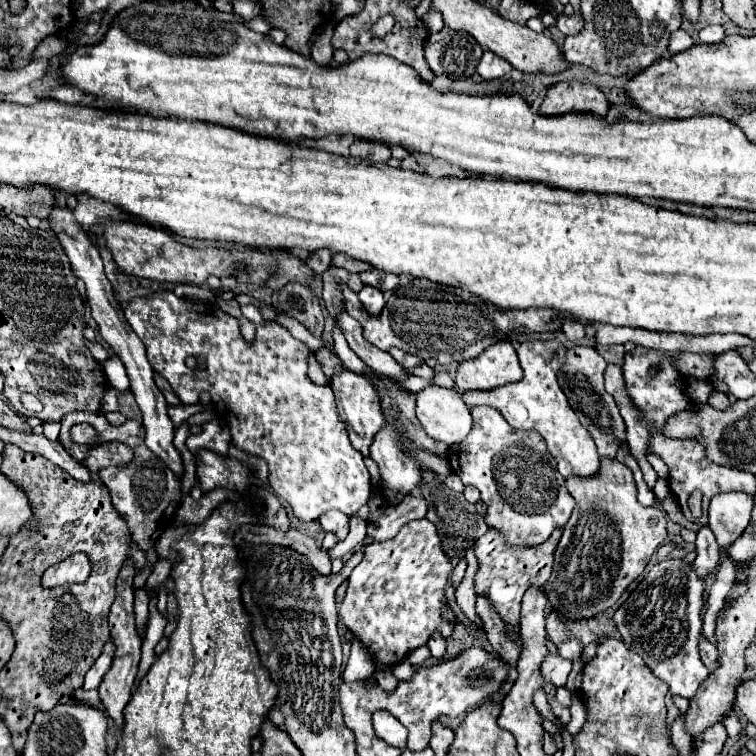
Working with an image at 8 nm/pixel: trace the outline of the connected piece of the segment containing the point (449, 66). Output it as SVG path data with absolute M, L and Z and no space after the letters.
M444 26L424 46L424 56L434 74L468 78L482 58L480 44L468 32L454 32Z

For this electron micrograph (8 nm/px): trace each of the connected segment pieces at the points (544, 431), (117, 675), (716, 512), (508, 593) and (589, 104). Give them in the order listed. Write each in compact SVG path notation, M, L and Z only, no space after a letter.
M558 340L542 342L522 342L518 346L518 358L520 366L524 370L524 378L514 384L500 386L496 390L488 392L468 392L460 394L468 406L490 406L496 408L506 422L516 430L536 430L542 434L542 438L548 444L548 452L558 460L558 470L564 478L570 476L592 476L598 474L600 468L600 456L596 450L596 444L592 442L592 436L588 430L580 424L576 414L572 412L564 392L558 386L556 372L566 360L566 348Z
M128 560L124 564L124 568L120 570L118 578L116 578L116 600L112 604L110 610L110 634L114 638L116 644L116 654L114 654L114 662L110 672L104 676L98 692L100 692L100 700L106 708L106 712L110 714L110 718L116 722L118 730L124 726L124 706L128 704L130 696L132 696L132 688L134 688L134 678L138 672L138 662L140 662L140 644L142 640L136 634L136 626L134 626L134 590L132 590L132 580L134 580L134 566L132 560Z
M726 492L718 494L710 502L710 520L708 526L716 536L720 548L728 550L728 546L740 538L750 522L754 506L754 496L744 492Z
M488 530L472 546L472 550L474 550L476 558L478 558L478 572L474 576L474 590L476 590L478 596L486 596L490 600L490 604L496 608L498 616L506 624L506 632L520 646L522 646L522 642L520 642L518 622L520 622L522 596L530 586L542 588L546 584L546 580L548 580L548 576L552 572L554 550L558 546L560 536L562 536L562 530L554 530L552 536L544 544L516 550L516 548L508 548L504 544L504 534L500 534L498 530Z
M568 82L568 84L556 84L548 88L544 102L538 108L538 114L542 116L562 116L562 114L596 114L606 116L608 112L608 100L602 90L598 90L592 84L582 82Z

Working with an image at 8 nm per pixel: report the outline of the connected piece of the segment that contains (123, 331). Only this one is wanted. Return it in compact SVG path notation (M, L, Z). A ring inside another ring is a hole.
M54 206L52 208L52 214L48 216L48 222L50 222L50 228L54 230L56 238L60 240L68 260L70 260L70 266L74 270L74 276L84 280L86 284L86 298L88 298L88 304L92 308L92 318L98 322L98 330L104 338L104 342L110 346L110 350L124 362L126 370L128 370L128 378L130 378L130 388L132 388L132 394L142 410L142 416L144 416L144 428L146 428L146 444L150 450L154 450L168 466L170 470L174 470L176 476L182 476L184 468L182 468L182 458L180 454L176 452L174 444L172 444L172 438L174 438L174 424L172 420L168 418L166 414L166 400L162 396L162 392L156 388L152 376L154 376L154 370L146 358L146 350L144 350L144 344L140 342L140 338L132 332L132 328L128 326L126 318L124 318L124 312L122 308L118 306L116 298L114 298L114 290L112 290L112 284L110 280L106 278L104 274L104 268L102 268L102 258L98 254L98 248L94 246L92 238L88 236L88 232L76 222L74 214L70 208L66 206Z

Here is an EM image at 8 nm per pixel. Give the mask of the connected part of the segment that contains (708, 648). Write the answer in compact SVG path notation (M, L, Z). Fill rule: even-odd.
M706 638L700 640L700 656L702 656L702 662L704 666L712 672L716 670L716 662L718 662L718 654L716 654L716 646L710 644Z

